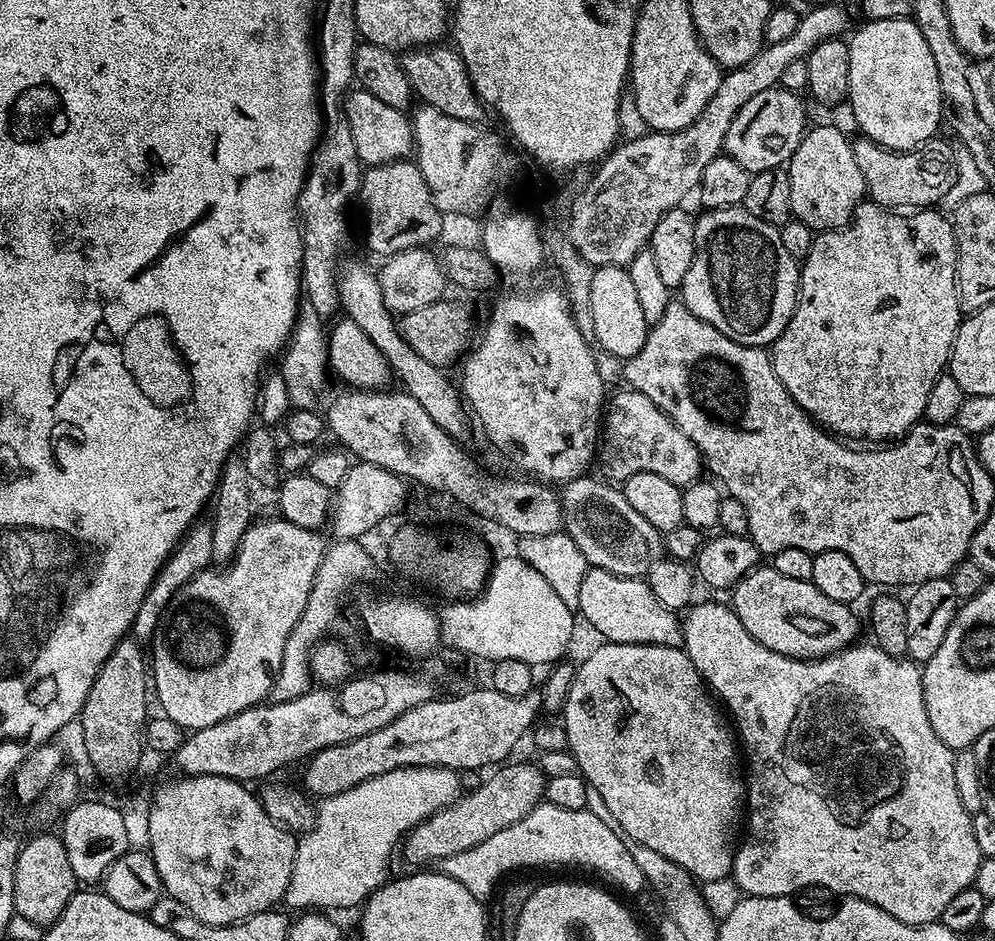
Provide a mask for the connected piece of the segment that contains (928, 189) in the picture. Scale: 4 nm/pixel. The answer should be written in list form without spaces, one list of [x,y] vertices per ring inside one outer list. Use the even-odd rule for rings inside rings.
[[[862,135],[855,139],[851,141],[854,162],[858,162],[858,170],[862,170],[864,190],[871,203],[893,210],[928,210],[943,201],[955,182],[956,162],[949,154],[924,152],[928,150],[891,152]]]

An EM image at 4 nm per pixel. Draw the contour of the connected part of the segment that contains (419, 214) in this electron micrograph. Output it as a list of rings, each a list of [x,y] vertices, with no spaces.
[[[408,158],[371,165],[361,175],[358,204],[364,207],[364,236],[380,258],[425,247],[438,239],[444,228],[445,217],[430,194],[430,186],[426,186],[426,178]]]

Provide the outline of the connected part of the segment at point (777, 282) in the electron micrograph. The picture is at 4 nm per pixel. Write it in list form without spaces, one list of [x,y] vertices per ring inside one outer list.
[[[742,206],[709,208],[695,217],[694,262],[682,285],[682,303],[702,322],[710,322],[714,330],[722,330],[726,338],[739,344],[764,348],[780,337],[796,309],[796,294],[800,290],[800,269],[797,260],[782,246],[780,229],[775,224],[754,218]]]

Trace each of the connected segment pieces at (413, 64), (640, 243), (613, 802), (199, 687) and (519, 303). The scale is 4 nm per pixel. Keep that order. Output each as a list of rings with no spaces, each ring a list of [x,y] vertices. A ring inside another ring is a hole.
[[[437,42],[419,47],[409,47],[400,56],[400,65],[404,68],[412,91],[423,103],[442,110],[442,114],[450,114],[450,118],[473,122],[483,121],[486,105],[476,95],[476,90],[472,87],[472,78],[466,70],[464,59],[455,47],[448,45],[447,48],[445,44]]]
[[[820,4],[807,13],[801,15],[797,29],[790,38],[773,44],[765,43],[750,62],[746,62],[737,68],[727,69],[720,77],[718,90],[714,90],[714,98],[706,102],[706,110],[698,114],[698,118],[690,126],[686,126],[677,132],[653,132],[645,131],[645,136],[637,140],[628,140],[612,149],[598,167],[592,173],[592,179],[584,188],[575,193],[572,201],[572,213],[570,216],[569,236],[577,247],[578,253],[586,262],[595,265],[596,268],[610,266],[611,264],[628,265],[631,260],[643,248],[649,247],[654,226],[658,226],[658,218],[666,214],[672,208],[681,207],[685,203],[688,191],[695,189],[702,178],[702,170],[710,166],[715,156],[721,155],[726,130],[730,130],[730,122],[734,122],[734,114],[754,98],[754,94],[762,94],[762,90],[774,88],[779,85],[782,78],[782,70],[790,66],[790,62],[802,60],[808,57],[810,50],[818,46],[818,42],[826,42],[833,38],[840,38],[849,31],[848,12],[840,4]]]
[[[600,642],[600,645],[576,668],[570,692],[566,694],[566,702],[562,709],[563,716],[562,725],[568,739],[567,751],[571,752],[572,757],[578,762],[579,775],[583,776],[588,787],[598,790],[598,794],[602,794],[602,802],[606,802],[606,810],[610,810],[615,827],[631,843],[650,846],[650,850],[658,850],[658,854],[662,854],[662,858],[670,858],[670,862],[674,862],[684,869],[696,882],[722,879],[731,873],[734,845],[737,843],[736,823],[739,820],[741,823],[742,809],[746,804],[746,772],[742,767],[742,752],[734,739],[733,729],[730,727],[725,713],[721,711],[717,701],[710,695],[704,679],[698,674],[694,662],[690,662],[683,647]]]
[[[283,518],[275,519],[257,519],[251,523],[242,536],[236,556],[229,563],[225,563],[223,567],[209,566],[204,571],[199,572],[193,580],[186,582],[186,586],[179,588],[174,594],[174,598],[170,598],[170,602],[160,619],[160,624],[156,628],[156,633],[152,635],[150,641],[150,647],[152,647],[152,652],[150,648],[150,684],[154,689],[154,700],[155,703],[156,700],[160,703],[159,711],[170,717],[174,722],[178,722],[178,726],[182,729],[195,730],[214,726],[214,722],[222,722],[242,710],[254,707],[255,704],[265,703],[273,691],[276,676],[282,666],[282,654],[286,650],[286,642],[290,638],[294,626],[306,610],[306,602],[312,593],[314,578],[318,574],[318,566],[322,562],[326,547],[326,540],[320,537],[321,533],[317,529],[294,526],[294,522]]]
[[[540,288],[537,292],[512,292],[509,296],[504,296],[492,308],[492,313],[488,316],[488,325],[484,328],[484,333],[479,333],[474,347],[467,353],[464,364],[464,388],[462,384],[462,396],[470,405],[471,415],[480,423],[480,428],[484,431],[484,436],[513,464],[516,468],[521,468],[521,473],[532,478],[539,478],[544,482],[557,480],[577,480],[579,476],[585,475],[589,471],[588,463],[593,463],[598,443],[598,429],[602,424],[602,409],[606,404],[606,391],[604,392],[604,380],[596,373],[596,360],[592,357],[590,344],[583,340],[579,333],[578,326],[572,317],[569,302],[563,291],[556,288]]]

